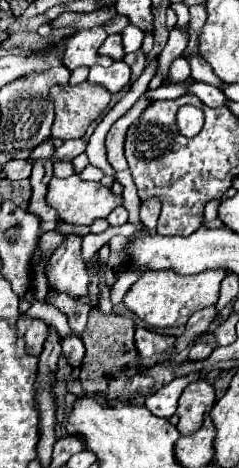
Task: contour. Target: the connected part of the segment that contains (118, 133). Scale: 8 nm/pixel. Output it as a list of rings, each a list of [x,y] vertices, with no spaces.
[[[143,94],[135,104],[133,108],[121,116],[113,126],[111,130],[107,132],[107,138],[105,138],[105,148],[107,151],[107,158],[113,169],[117,172],[126,170],[128,163],[124,155],[124,140],[127,132],[127,128],[141,116],[141,112],[149,106],[149,96]]]

